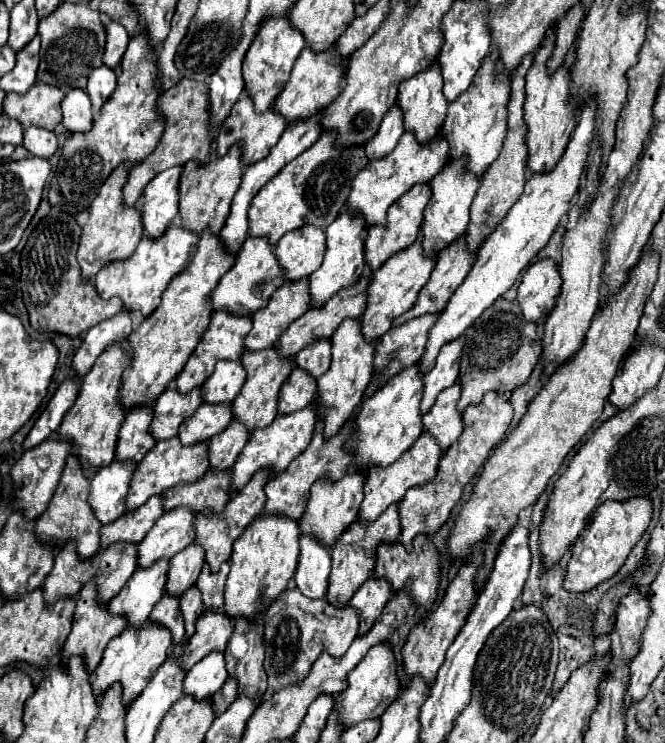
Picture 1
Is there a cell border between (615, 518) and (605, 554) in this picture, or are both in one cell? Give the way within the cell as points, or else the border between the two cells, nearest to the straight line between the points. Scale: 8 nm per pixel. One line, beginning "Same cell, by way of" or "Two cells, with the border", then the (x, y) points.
Same cell, by way of (621, 539)

